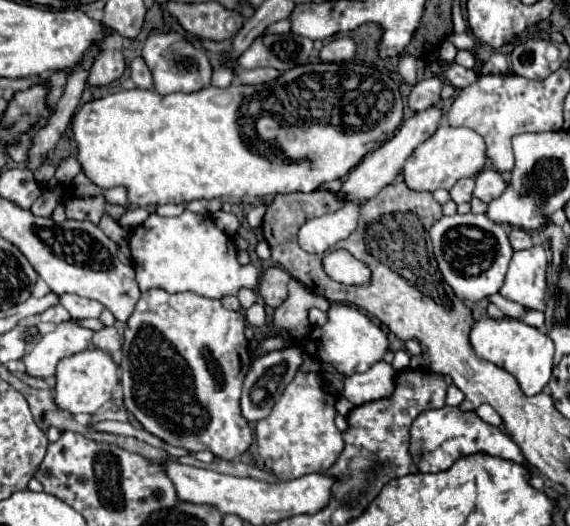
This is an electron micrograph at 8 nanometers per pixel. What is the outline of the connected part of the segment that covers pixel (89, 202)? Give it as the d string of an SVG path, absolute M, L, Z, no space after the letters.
M69 196L69 198L65 198L63 206L67 212L67 218L89 220L93 224L97 224L105 212L113 218L119 218L127 210L125 206L107 204L101 196L97 196L97 198L73 198L73 196Z

